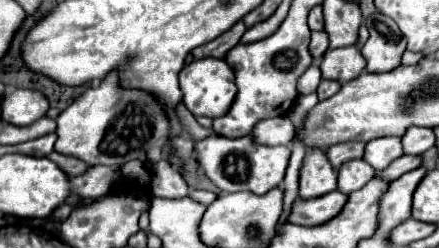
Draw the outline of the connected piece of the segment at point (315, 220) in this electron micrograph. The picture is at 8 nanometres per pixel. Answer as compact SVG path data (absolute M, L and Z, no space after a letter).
M339 190L329 192L327 196L313 198L313 200L297 200L293 204L289 222L291 224L301 224L301 226L321 226L335 218L347 202L347 196L341 194Z

